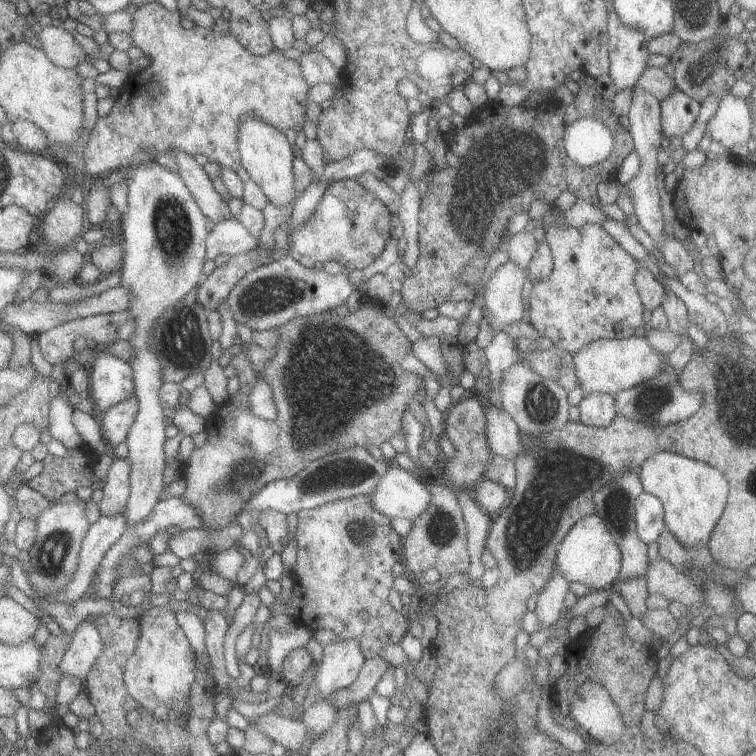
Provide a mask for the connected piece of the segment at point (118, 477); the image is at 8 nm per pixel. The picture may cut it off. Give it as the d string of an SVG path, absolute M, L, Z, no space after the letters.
M119 460L121 466L109 466L105 484L103 484L103 498L99 504L100 515L117 515L122 513L129 493L130 465L127 460Z

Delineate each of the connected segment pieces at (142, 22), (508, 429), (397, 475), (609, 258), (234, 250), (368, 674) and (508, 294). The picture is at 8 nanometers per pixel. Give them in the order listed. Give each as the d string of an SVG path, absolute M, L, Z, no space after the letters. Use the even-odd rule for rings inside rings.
M155 1L140 4L131 16L128 34L132 46L141 49L149 59L149 64L145 70L133 76L127 106L124 83L111 112L98 118L91 128L82 153L84 176L101 178L122 167L154 160L153 154L165 154L173 147L193 156L202 154L208 162L236 171L240 161L236 150L235 124L242 115L252 115L283 134L289 129L299 129L304 122L305 108L312 105L305 98L309 86L300 76L295 60L287 59L284 52L272 50L265 55L253 55L242 48L229 33L219 36L211 28L196 25L185 30L180 26L177 11L167 11Z
M487 396L481 398L481 402L484 408L486 446L491 455L515 460L522 450L515 422L502 408L492 406L487 402Z
M400 461L389 466L370 495L371 507L389 519L408 519L421 515L430 504L424 478L415 478Z
M551 208L544 222L545 242L551 252L552 270L543 279L531 282L527 318L529 325L539 337L546 337L561 351L573 354L589 342L598 339L621 339L632 336L635 328L642 327L642 305L632 281L639 264L628 256L609 234L597 223L586 223L579 227L556 224L557 209Z
M224 219L215 223L211 232L206 235L205 261L213 261L220 253L229 257L255 249L258 237L250 236L244 227L235 219Z
M379 656L365 659L357 677L345 689L333 692L329 697L330 704L337 710L352 703L365 701L374 691L375 685L388 666Z
M506 261L491 274L486 283L482 307L487 312L493 334L501 332L506 325L520 321L523 310L520 293L525 276L525 269Z

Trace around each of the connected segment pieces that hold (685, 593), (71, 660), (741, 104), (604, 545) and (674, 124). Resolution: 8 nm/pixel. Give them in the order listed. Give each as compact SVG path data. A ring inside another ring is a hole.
M651 554L648 557L644 578L647 593L661 594L668 602L677 601L685 607L695 602L702 604L704 595L699 588L656 555Z
M83 620L72 633L58 669L63 675L81 680L86 677L93 662L101 655L103 642L95 624Z
M727 94L718 100L715 113L703 129L711 140L730 149L735 145L745 145L750 138L752 119L746 100Z
M594 514L581 518L563 536L554 553L554 568L567 583L582 583L590 589L608 589L620 570L620 553L605 524Z
M675 88L667 97L659 100L660 128L662 134L670 140L671 137L687 133L695 121L700 104L688 98Z

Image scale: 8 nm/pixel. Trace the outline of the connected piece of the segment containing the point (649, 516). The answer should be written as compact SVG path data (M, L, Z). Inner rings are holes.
M641 492L634 500L632 522L636 538L652 548L657 536L665 530L659 500L651 494Z

